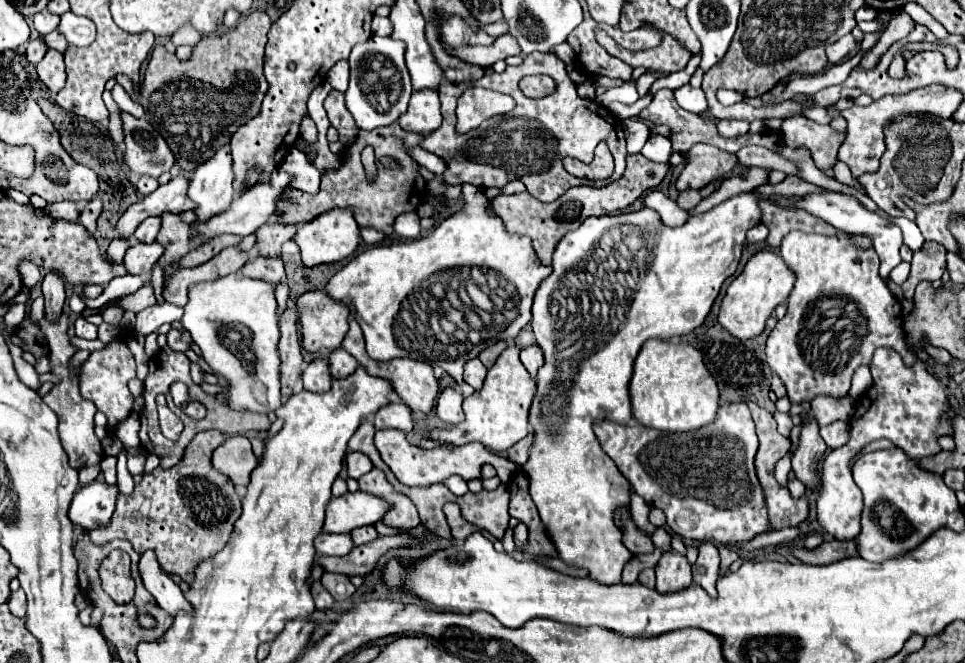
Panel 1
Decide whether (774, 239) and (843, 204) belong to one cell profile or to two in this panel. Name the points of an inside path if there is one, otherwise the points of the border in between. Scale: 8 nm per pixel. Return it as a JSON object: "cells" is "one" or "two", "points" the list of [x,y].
{"cells":"two","points":[[768,200],[776,203],[776,206],[784,207],[784,210],[806,211],[809,215],[828,223],[828,226],[835,227],[839,233]]}

